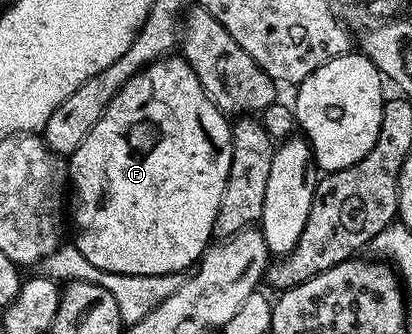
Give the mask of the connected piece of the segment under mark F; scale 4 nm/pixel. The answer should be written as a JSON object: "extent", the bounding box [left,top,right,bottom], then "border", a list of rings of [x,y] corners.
{"extent":[69,56,231,275],"border":[[[168,56],[133,75],[120,88],[117,96],[105,108],[101,120],[93,124],[89,136],[81,140],[78,148],[69,155],[69,186],[75,190],[75,237],[73,242],[89,263],[109,273],[121,274],[173,274],[178,275],[186,266],[194,267],[203,257],[213,238],[215,217],[221,204],[221,196],[225,192],[225,180],[229,176],[231,163],[231,128],[228,115],[211,103],[211,99],[201,88],[193,68],[181,56]]]}

